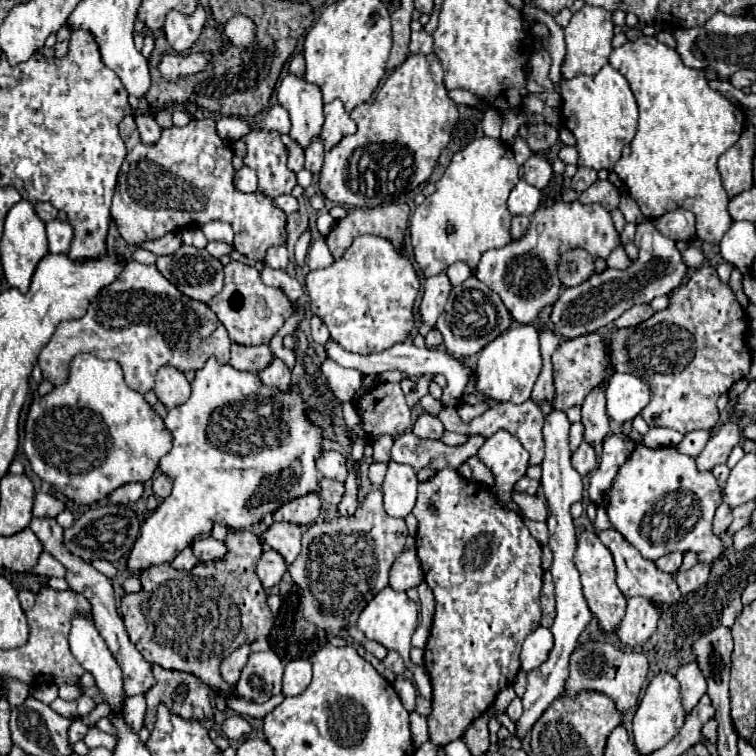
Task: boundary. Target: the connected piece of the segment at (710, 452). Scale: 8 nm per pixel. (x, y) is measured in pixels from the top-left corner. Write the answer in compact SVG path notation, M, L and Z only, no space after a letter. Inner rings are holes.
M728 421L724 423L706 443L704 451L696 457L696 465L698 469L710 471L714 465L718 463L726 463L728 455L732 453L732 449L738 445L740 441L740 427L738 421Z

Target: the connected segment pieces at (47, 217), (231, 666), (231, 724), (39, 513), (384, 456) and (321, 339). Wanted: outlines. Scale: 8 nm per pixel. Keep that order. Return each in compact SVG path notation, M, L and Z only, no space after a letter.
M36 203L36 205L34 205L34 211L36 211L36 215L38 215L44 223L56 219L56 215L58 215L58 211L56 211L50 203Z
M240 645L232 655L228 655L220 665L220 675L224 681L234 685L240 679L240 673L250 657L250 645Z
M241 716L228 718L224 721L224 725L222 725L224 735L232 741L242 740L245 736L250 734L251 730L252 728L249 722Z
M38 493L34 497L34 509L32 509L34 517L38 517L38 519L54 519L60 511L64 511L64 503L58 501L56 497L46 495L46 493Z
M380 435L374 439L372 447L374 447L374 459L376 461L382 461L382 463L388 463L390 461L390 447L394 443L394 437L392 435Z
M312 317L310 329L312 329L312 339L316 343L320 343L320 345L326 345L328 343L328 329L326 329L326 325L318 317Z

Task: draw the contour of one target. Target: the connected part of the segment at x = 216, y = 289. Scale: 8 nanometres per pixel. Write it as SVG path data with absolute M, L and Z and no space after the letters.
M182 245L172 255L162 255L156 261L158 271L190 299L208 303L222 291L222 265L206 249Z

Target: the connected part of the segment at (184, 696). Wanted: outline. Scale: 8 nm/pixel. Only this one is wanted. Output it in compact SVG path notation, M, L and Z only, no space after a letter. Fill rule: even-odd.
M154 665L156 685L146 693L148 709L154 711L156 705L162 701L170 707L172 713L184 719L210 719L212 705L210 705L210 687L204 685L190 673L182 671L166 671Z

